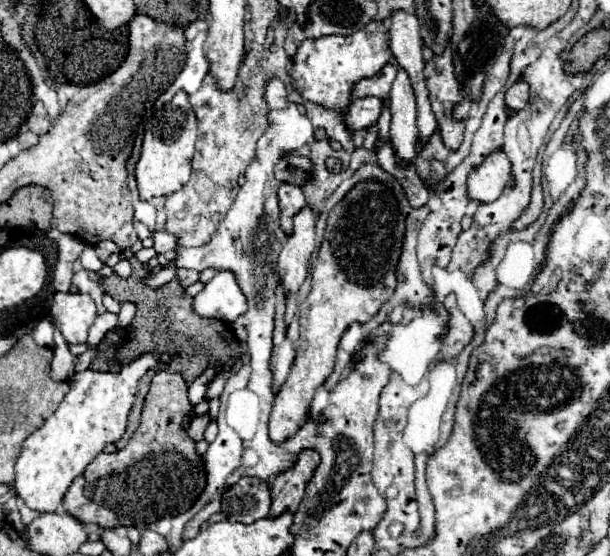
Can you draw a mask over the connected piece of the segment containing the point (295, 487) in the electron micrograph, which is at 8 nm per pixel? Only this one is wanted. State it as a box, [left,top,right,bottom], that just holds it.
[270,449,320,515]

